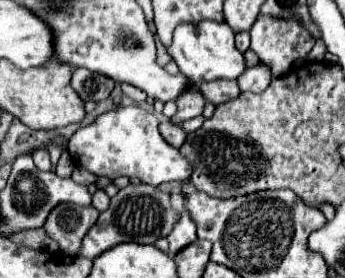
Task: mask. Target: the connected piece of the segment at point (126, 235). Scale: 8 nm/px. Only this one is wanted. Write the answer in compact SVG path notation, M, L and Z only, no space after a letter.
M129 184L127 188L119 190L119 194L115 194L111 198L111 208L101 212L95 226L91 226L91 230L85 234L79 256L93 260L95 256L99 256L99 252L105 252L107 248L121 244L121 242L153 244L155 240L167 236L167 232L171 232L171 228L175 224L175 212L171 212L171 204L169 204L167 196L169 194L159 192L151 184L149 186L147 184L139 184L139 186Z

